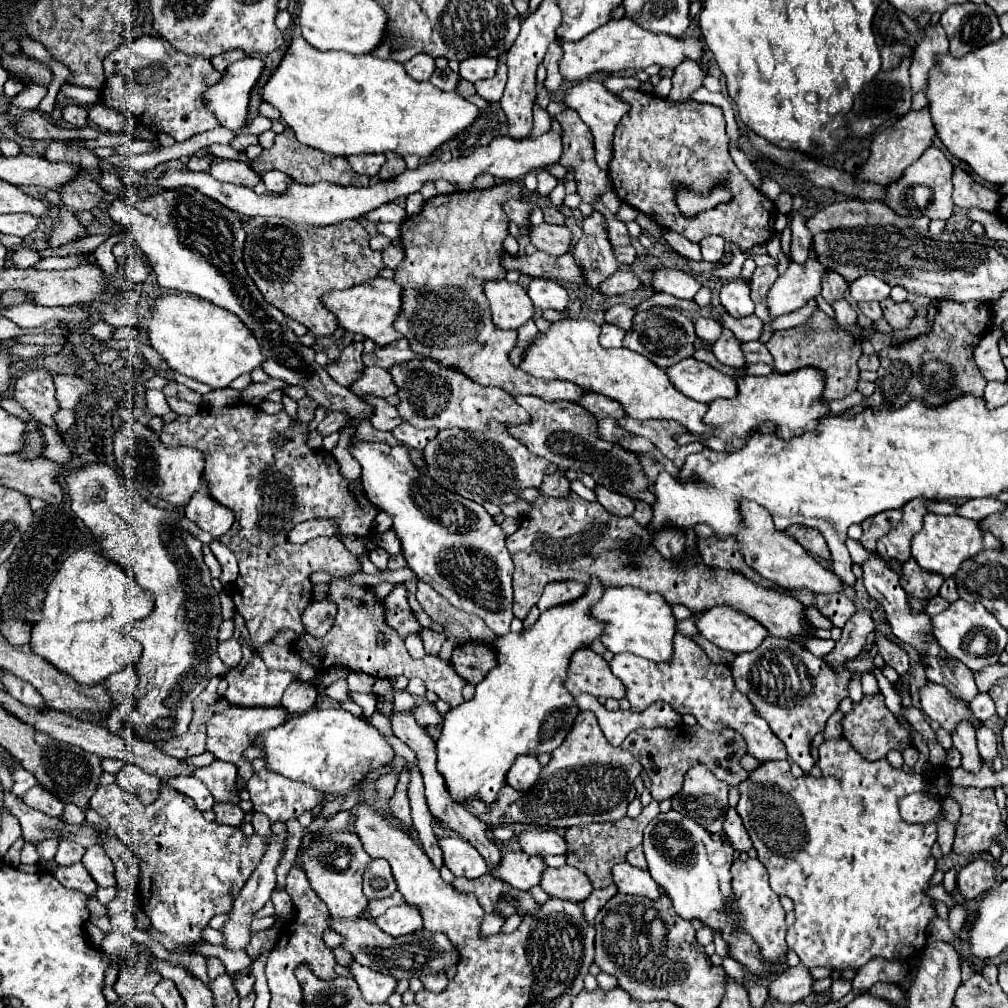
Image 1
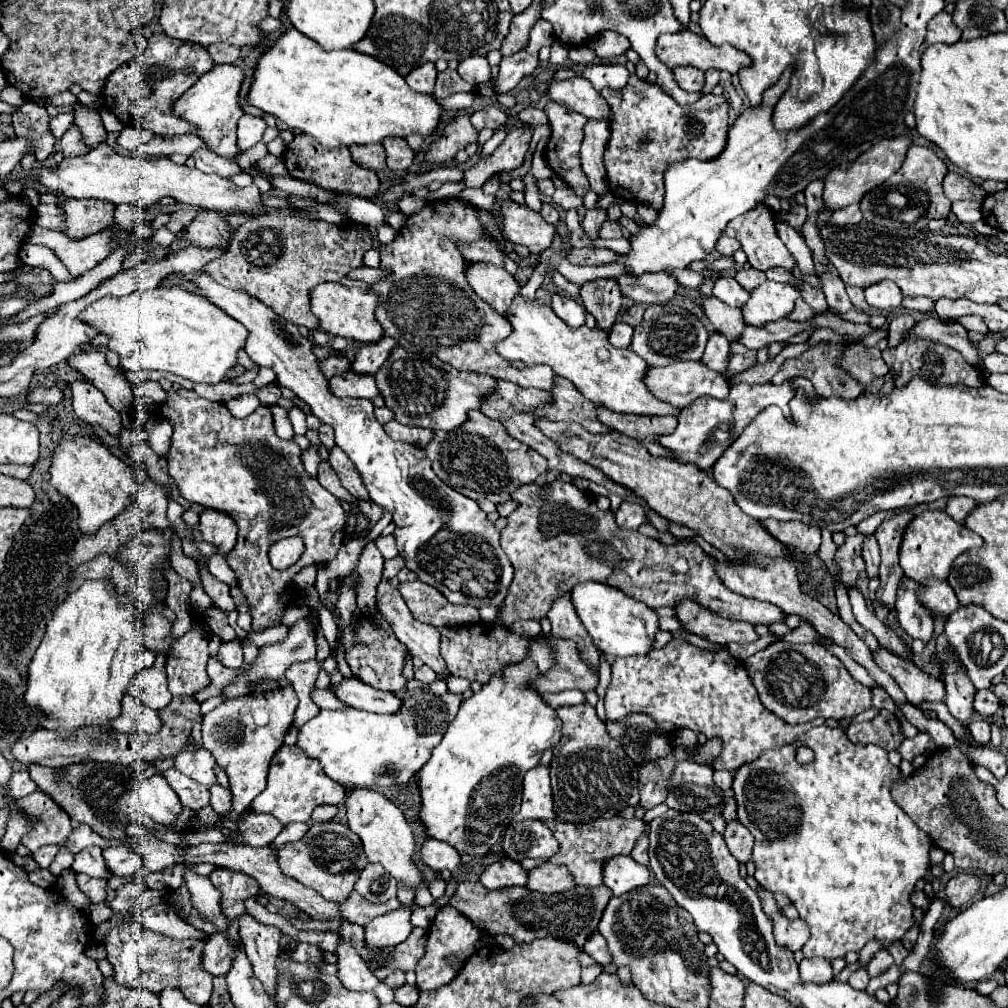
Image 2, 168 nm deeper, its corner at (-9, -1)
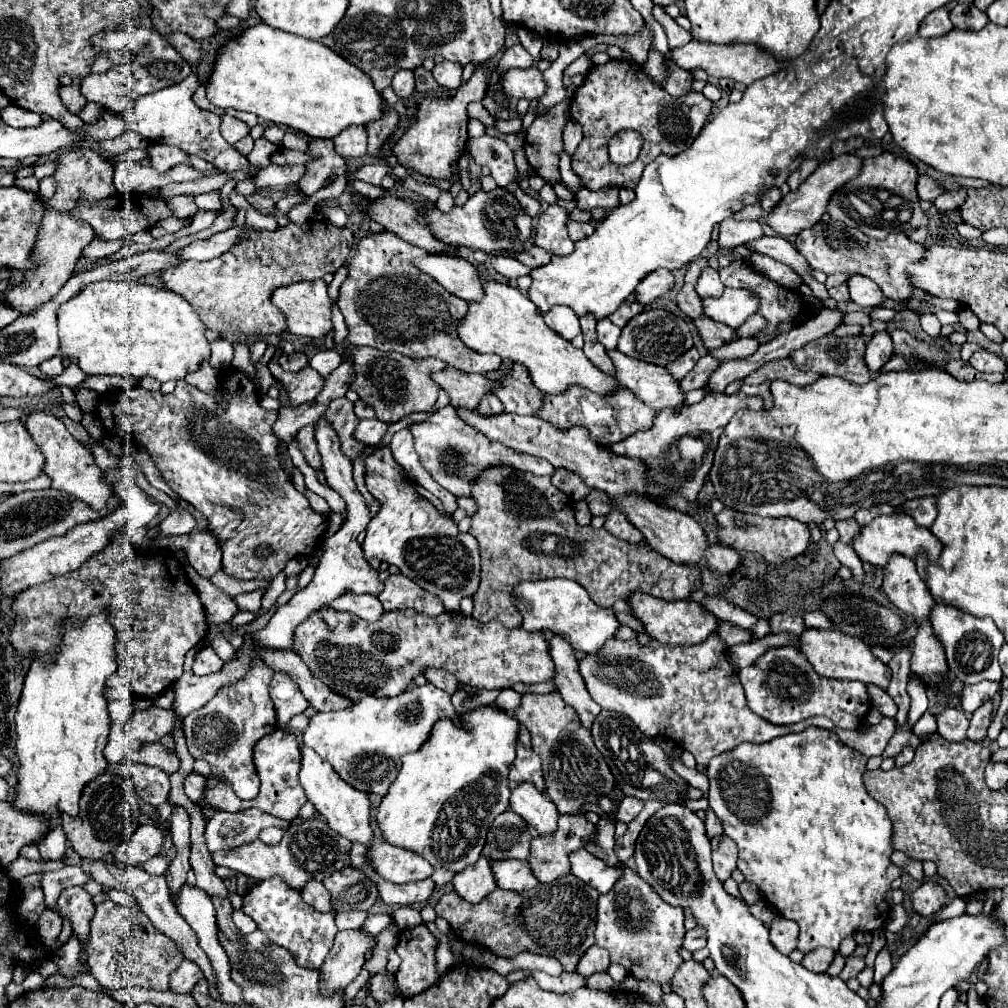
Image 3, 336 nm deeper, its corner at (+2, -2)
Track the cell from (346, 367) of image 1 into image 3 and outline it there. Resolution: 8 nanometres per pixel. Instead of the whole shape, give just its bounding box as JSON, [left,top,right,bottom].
[279,352,309,372]

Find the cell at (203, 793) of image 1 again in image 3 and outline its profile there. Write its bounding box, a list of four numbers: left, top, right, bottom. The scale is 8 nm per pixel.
[107,762,171,806]

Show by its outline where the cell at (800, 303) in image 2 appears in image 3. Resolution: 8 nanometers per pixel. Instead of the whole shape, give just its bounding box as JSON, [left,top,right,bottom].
[733,313,765,340]

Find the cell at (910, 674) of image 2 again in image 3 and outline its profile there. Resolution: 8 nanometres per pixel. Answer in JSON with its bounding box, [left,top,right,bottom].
[799,628,891,688]

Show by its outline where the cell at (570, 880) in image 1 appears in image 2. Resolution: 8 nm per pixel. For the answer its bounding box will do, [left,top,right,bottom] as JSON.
[530,863,576,893]

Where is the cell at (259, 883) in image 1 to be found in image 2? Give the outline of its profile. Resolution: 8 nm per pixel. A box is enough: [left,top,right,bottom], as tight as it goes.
[204,919,242,975]

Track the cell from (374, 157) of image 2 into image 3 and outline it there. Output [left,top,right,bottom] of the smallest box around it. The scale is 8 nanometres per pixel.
[333,126,367,158]

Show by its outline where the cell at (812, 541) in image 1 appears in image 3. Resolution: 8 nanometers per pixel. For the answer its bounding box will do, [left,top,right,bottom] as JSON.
[709,500,809,564]

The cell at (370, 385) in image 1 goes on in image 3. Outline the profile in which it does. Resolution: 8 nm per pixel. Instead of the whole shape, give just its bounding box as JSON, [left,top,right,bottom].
[269,362,325,408]

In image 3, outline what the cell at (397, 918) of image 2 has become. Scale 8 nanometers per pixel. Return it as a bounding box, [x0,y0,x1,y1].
[319,930,377,996]

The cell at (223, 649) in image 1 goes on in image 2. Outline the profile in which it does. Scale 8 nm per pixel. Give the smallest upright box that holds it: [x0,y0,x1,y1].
[218,641,244,669]

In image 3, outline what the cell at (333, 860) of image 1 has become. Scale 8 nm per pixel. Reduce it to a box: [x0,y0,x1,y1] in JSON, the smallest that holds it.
[211,818,351,890]

